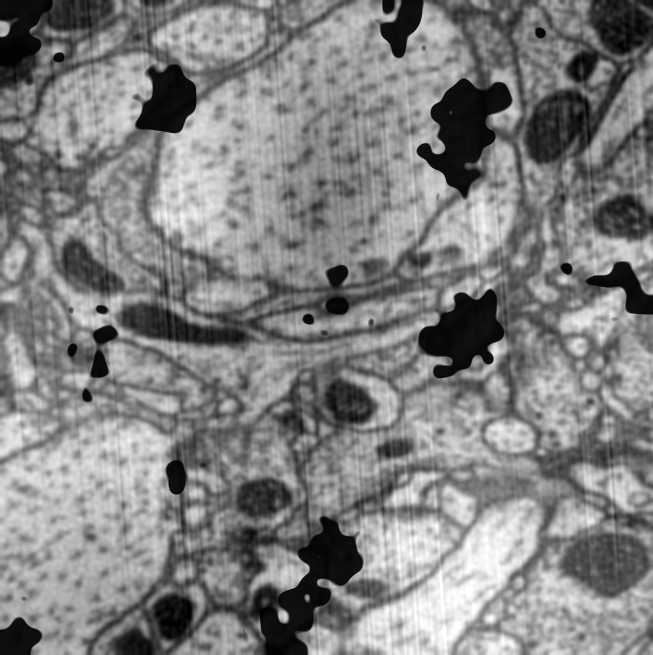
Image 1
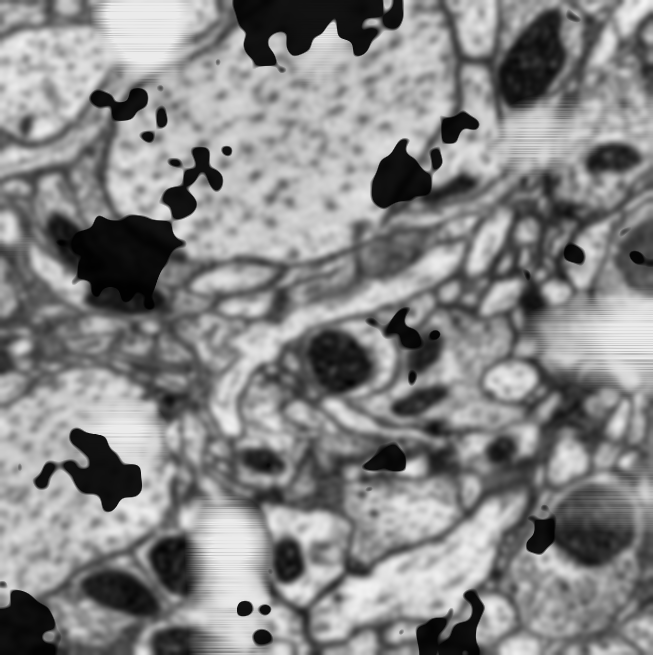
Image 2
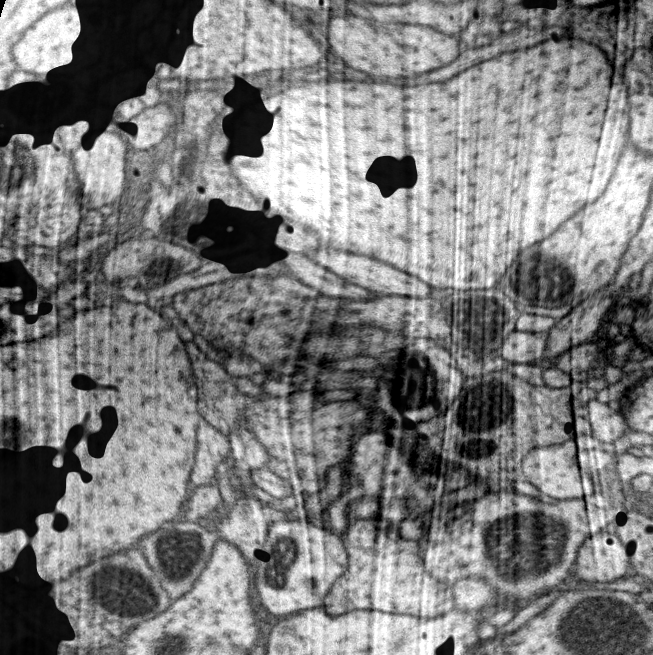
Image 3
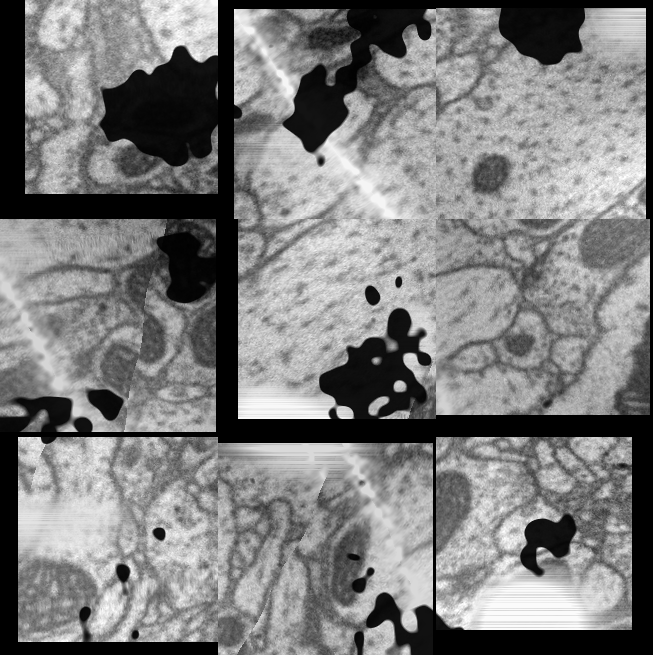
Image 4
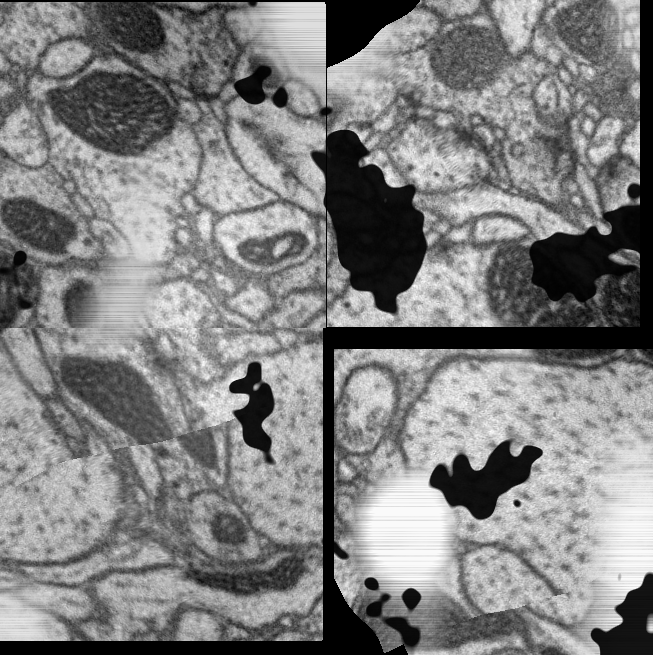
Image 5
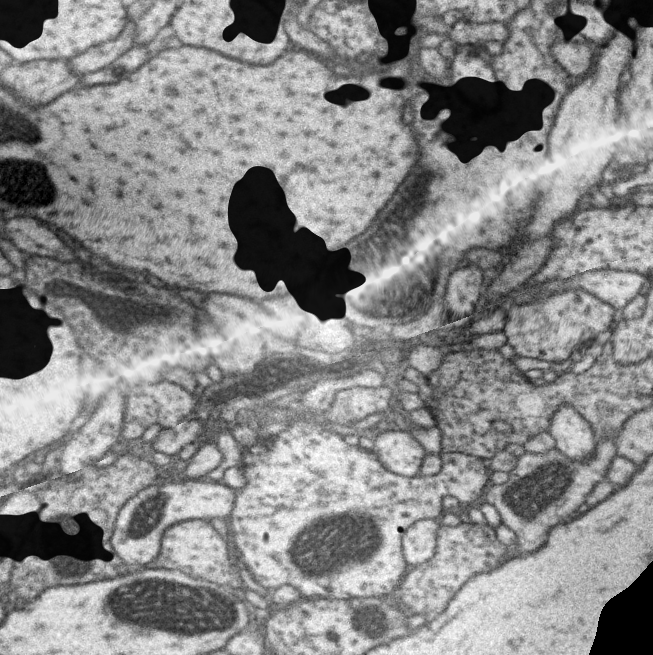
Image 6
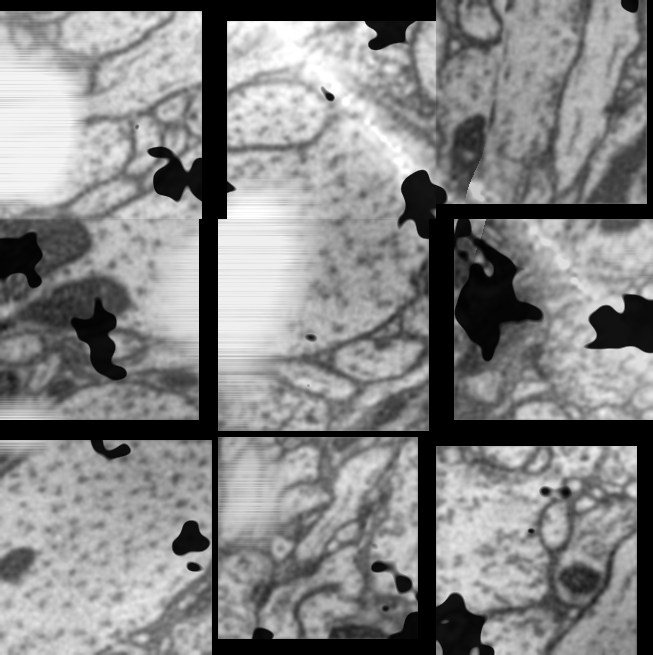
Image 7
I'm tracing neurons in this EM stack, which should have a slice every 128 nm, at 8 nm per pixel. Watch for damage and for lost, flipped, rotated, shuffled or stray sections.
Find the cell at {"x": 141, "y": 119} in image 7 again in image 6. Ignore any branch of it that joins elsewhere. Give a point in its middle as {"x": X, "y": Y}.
{"x": 100, "y": 56}

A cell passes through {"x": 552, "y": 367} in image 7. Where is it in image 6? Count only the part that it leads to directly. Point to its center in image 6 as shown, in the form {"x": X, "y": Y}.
{"x": 472, "y": 389}

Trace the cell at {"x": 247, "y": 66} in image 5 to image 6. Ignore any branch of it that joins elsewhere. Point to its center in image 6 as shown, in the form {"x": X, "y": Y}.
{"x": 250, "y": 647}

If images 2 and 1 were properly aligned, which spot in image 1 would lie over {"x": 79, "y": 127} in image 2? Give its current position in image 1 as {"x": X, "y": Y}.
{"x": 113, "y": 149}

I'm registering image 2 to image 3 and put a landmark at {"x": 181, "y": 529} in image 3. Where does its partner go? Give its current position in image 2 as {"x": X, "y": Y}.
{"x": 176, "y": 531}

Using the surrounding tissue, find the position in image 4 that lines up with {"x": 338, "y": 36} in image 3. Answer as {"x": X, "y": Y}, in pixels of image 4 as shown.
{"x": 384, "y": 64}

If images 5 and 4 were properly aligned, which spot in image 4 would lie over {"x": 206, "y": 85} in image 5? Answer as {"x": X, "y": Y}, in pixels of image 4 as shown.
{"x": 528, "y": 281}

